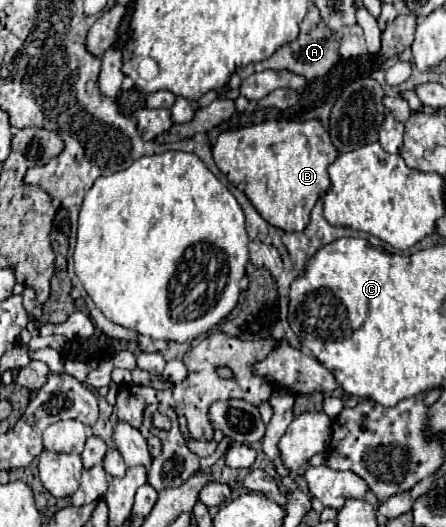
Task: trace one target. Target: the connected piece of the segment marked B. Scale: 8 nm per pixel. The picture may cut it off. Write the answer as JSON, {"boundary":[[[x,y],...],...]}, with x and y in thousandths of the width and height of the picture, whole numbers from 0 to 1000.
{"boundary":[[[713,224],[686,231],[596,228],[534,247],[507,247],[489,258],[475,288],[484,315],[498,330],[507,330],[511,345],[534,353],[556,372],[565,391],[587,406],[596,421],[641,440],[677,440],[695,425],[695,402],[704,387],[740,361],[735,315],[758,300],[758,285],[740,269],[740,250]]]}

